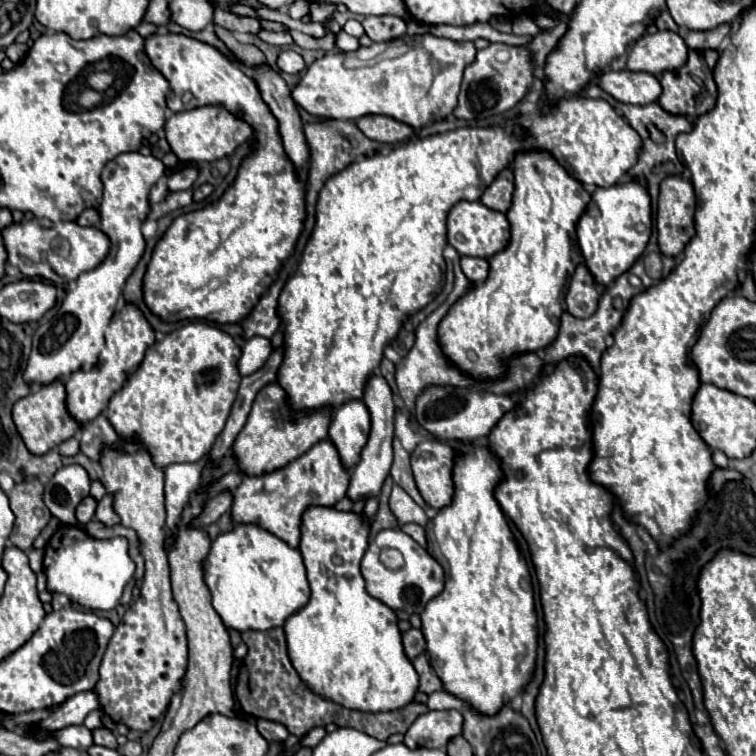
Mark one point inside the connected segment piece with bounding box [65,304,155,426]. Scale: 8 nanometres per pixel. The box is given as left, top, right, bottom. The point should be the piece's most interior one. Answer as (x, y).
(129, 334)

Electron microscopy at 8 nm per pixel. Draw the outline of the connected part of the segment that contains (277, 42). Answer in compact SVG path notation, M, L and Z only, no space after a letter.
M262 28L258 33L258 36L263 41L275 45L275 46L284 46L294 44L294 41L289 33L276 33L273 31L266 30Z

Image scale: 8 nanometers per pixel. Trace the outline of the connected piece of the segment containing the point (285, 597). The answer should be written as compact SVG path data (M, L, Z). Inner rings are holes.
M239 524L231 532L221 534L213 544L211 552L203 564L205 582L213 594L213 606L223 618L227 628L235 628L239 632L245 630L267 630L283 626L285 620L295 614L309 600L309 584L305 576L305 566L299 550L287 546L283 540L265 532L253 524Z

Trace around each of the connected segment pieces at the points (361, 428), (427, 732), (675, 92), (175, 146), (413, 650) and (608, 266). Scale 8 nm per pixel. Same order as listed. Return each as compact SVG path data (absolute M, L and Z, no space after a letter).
M351 400L335 410L329 426L329 440L335 444L341 464L347 470L353 470L359 462L359 452L367 444L371 430L369 410L361 400Z
M431 710L421 714L405 732L407 748L445 748L453 736L459 736L463 716L457 710Z
M689 52L689 60L685 66L679 70L663 72L661 76L661 86L663 94L659 98L659 104L671 112L671 114L683 114L689 118L697 118L705 112L709 112L715 106L715 96L717 96L717 86L713 80L713 68L719 58L719 52Z
M203 106L187 112L177 112L171 118L167 118L165 134L171 146L171 152L181 162L213 162L233 154L237 146L253 138L251 126L241 118L233 116L231 112L227 112L223 106Z
M409 628L407 632L403 632L403 646L409 658L415 658L417 654L421 654L425 650L425 638L421 634L421 630L417 628Z
M631 180L611 188L597 188L577 224L577 242L599 284L609 284L643 254L651 236L651 198L645 186Z

